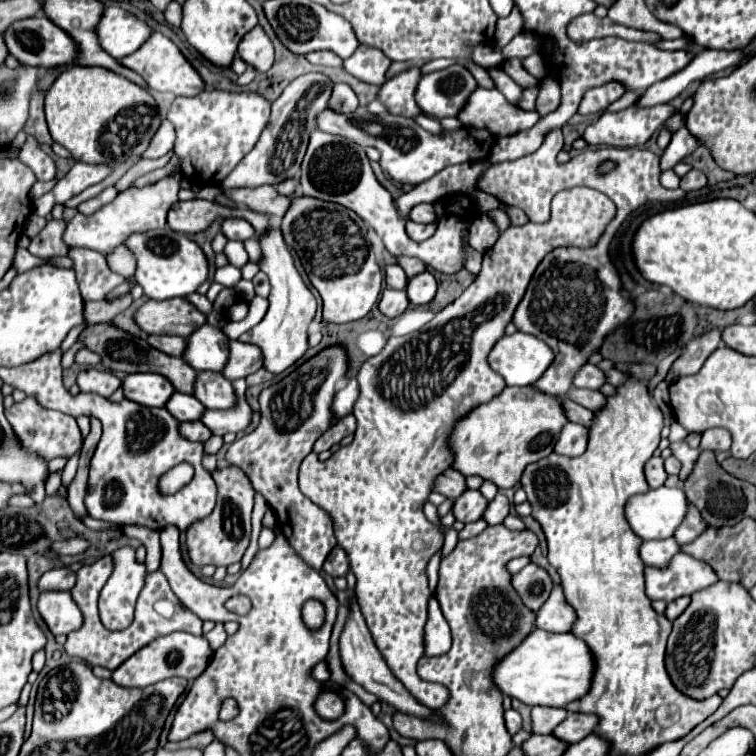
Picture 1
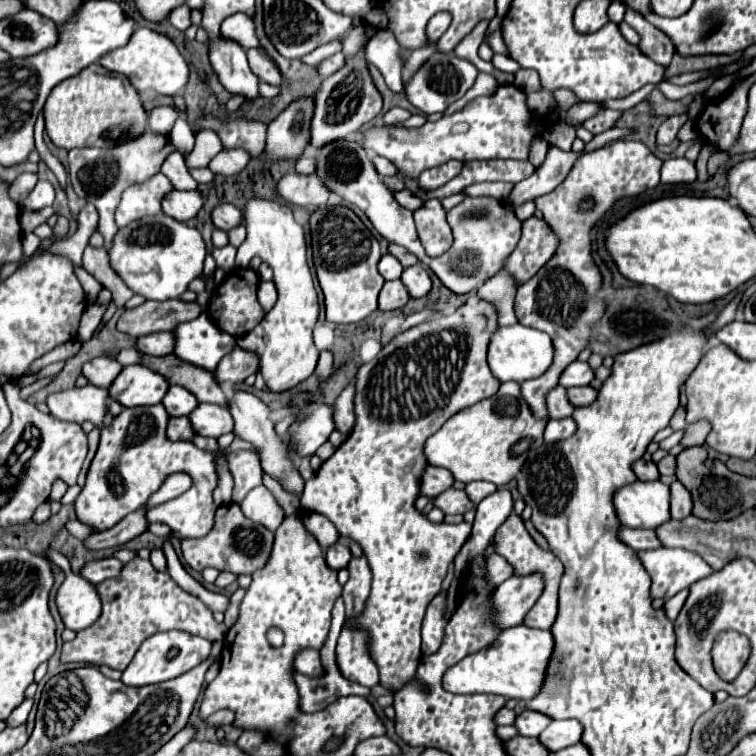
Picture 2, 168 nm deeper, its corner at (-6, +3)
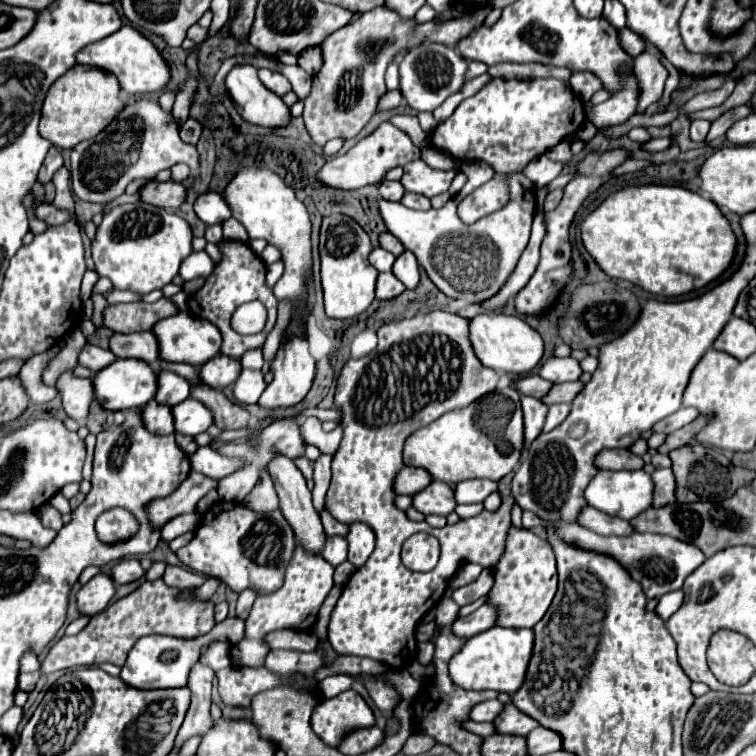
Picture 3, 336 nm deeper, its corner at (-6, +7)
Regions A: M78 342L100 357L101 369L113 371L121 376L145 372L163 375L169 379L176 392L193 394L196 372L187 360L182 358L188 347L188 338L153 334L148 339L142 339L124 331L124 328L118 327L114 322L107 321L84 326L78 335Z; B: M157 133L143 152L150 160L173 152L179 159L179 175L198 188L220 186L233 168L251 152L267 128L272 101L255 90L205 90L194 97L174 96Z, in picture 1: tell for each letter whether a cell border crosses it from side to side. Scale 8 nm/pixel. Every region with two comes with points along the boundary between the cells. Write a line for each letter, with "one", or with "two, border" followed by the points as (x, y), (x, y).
A: two, border (148, 339), (147, 341), (152, 346), (167, 354), (181, 358)
B: two, border (165, 116), (173, 128), (173, 151)

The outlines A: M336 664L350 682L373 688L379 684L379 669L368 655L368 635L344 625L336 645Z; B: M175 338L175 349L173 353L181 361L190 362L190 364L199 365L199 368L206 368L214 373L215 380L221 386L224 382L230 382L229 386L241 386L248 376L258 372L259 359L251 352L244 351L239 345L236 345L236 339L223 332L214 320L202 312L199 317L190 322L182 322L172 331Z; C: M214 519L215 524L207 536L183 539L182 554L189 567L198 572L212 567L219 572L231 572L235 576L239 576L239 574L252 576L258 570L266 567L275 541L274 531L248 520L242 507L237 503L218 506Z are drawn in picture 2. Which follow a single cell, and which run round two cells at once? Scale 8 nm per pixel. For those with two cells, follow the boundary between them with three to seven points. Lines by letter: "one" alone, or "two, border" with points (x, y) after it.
A: one
B: two, border (235, 344), (218, 362), (213, 370), (214, 372)
C: one

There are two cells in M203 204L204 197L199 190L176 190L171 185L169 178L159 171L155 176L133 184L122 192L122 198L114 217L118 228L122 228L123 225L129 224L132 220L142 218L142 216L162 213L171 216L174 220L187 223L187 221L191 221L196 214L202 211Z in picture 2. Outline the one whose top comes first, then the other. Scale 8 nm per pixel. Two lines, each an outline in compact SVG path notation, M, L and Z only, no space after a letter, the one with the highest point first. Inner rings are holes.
M161 171L145 181L129 186L122 192L114 214L118 228L142 216L162 214L161 200L172 189L174 186Z
M172 189L161 200L162 213L179 222L191 221L202 211L204 197L199 190Z

